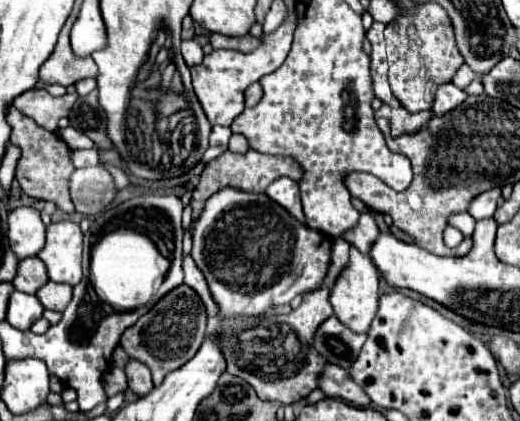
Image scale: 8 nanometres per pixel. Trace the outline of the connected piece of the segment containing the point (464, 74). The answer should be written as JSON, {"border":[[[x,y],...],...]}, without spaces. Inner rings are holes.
{"border":[[[463,64],[463,66],[459,68],[459,72],[453,76],[451,82],[453,82],[457,88],[465,88],[465,86],[469,86],[473,80],[475,80],[473,70],[471,70],[467,64]]]}

